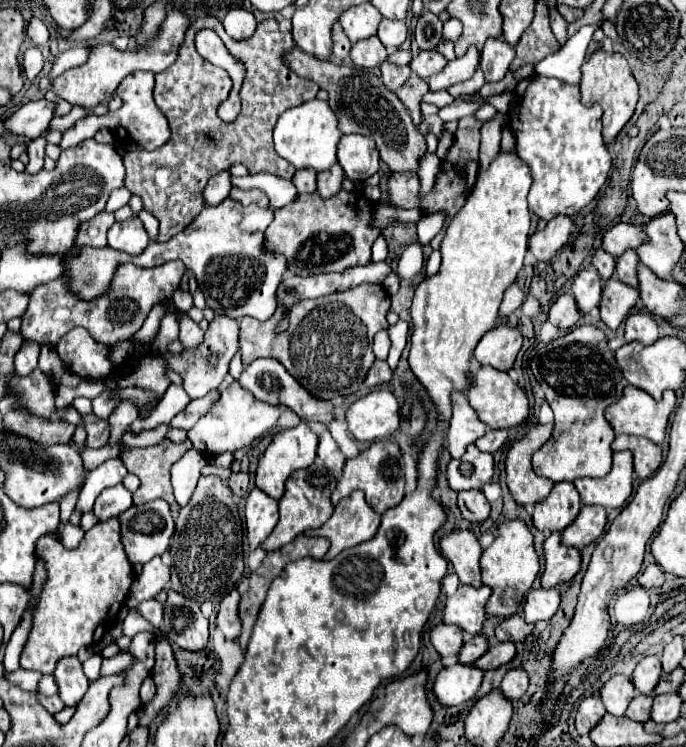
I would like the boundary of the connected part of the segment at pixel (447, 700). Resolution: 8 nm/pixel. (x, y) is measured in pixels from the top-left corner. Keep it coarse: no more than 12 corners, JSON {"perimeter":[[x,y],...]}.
{"perimeter":[[457,662],[437,674],[433,692],[445,706],[477,694],[483,672]]}

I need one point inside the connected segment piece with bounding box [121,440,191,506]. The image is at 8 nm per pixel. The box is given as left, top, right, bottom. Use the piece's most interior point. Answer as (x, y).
(152, 464)

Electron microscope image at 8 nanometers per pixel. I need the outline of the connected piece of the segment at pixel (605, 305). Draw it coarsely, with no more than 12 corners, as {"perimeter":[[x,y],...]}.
{"perimeter":[[607,280],[599,304],[601,320],[617,330],[639,300],[639,292]]}

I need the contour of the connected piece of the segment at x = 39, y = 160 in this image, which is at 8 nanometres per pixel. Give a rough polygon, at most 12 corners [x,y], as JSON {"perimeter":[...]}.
{"perimeter":[[45,136],[31,140],[27,174],[43,168]]}

